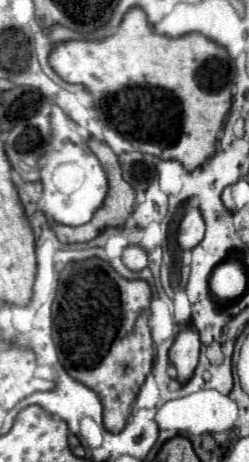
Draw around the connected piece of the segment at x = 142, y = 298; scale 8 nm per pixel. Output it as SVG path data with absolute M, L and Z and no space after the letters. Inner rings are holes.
M100 258L68 262L60 272L60 290L52 306L58 356L74 380L100 396L104 426L110 432L120 432L126 426L134 398L152 368L150 330L136 332L136 320L142 312L148 314L150 300L152 290L146 280L126 280Z

